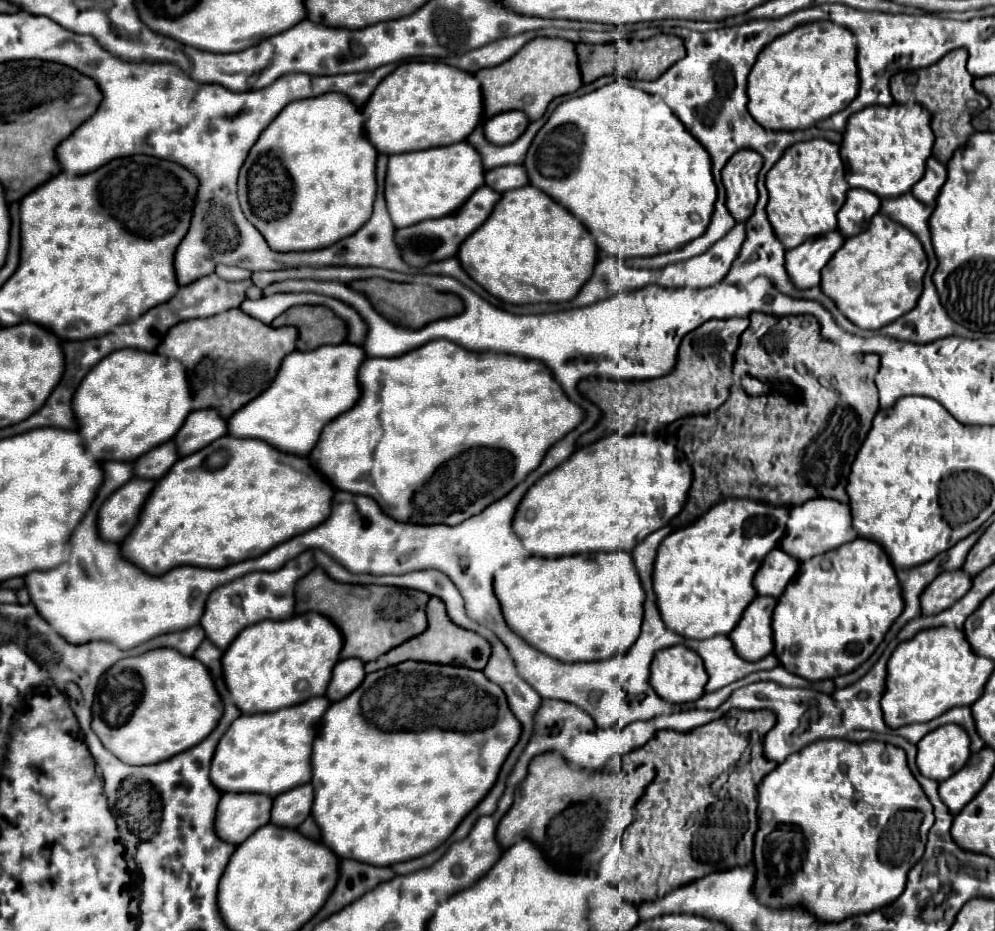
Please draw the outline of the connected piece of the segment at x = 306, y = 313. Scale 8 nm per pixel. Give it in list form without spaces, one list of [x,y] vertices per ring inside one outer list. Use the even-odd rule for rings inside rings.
[[[297,305],[279,315],[271,327],[293,325],[299,329],[299,351],[313,351],[321,345],[337,345],[347,337],[347,325],[323,305]]]

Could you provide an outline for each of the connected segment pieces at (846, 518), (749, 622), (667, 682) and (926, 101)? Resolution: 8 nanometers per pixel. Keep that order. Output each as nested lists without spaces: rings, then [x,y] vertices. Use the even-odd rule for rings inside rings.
[[[811,499],[809,503],[795,505],[791,509],[791,517],[787,523],[787,537],[781,541],[781,549],[789,555],[793,555],[799,561],[807,561],[815,555],[821,555],[825,551],[831,551],[835,547],[841,547],[843,543],[849,543],[857,539],[857,531],[851,523],[851,507],[847,503],[835,501],[835,499]]]
[[[757,597],[741,617],[741,623],[729,633],[737,653],[747,661],[759,661],[773,651],[771,617],[777,605],[775,597]]]
[[[685,645],[661,649],[651,663],[653,689],[671,703],[697,701],[705,693],[707,681],[703,659]]]
[[[963,47],[953,49],[951,53],[947,53],[941,61],[937,61],[931,67],[901,71],[901,73],[893,75],[893,79],[891,79],[891,95],[897,103],[915,101],[933,113],[933,119],[931,119],[931,129],[935,133],[933,155],[937,155],[943,163],[947,163],[953,157],[955,149],[965,145],[967,137],[973,133],[967,101],[975,99],[977,91],[973,91],[973,77],[965,67],[967,57],[969,57],[967,49],[963,49]]]

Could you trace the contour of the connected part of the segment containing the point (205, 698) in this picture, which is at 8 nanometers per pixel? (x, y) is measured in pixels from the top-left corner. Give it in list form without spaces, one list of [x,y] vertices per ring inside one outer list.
[[[159,647],[137,657],[119,659],[103,673],[93,703],[93,731],[105,743],[105,747],[109,747],[109,751],[113,751],[113,755],[121,757],[125,763],[151,765],[201,743],[217,727],[221,715],[223,703],[215,689],[211,671],[195,657],[187,657],[169,647]]]

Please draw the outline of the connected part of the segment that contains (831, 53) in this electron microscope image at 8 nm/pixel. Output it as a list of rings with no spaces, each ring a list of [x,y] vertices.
[[[813,21],[771,41],[751,69],[749,113],[765,129],[809,129],[845,109],[859,93],[857,47],[853,33],[831,21]]]

